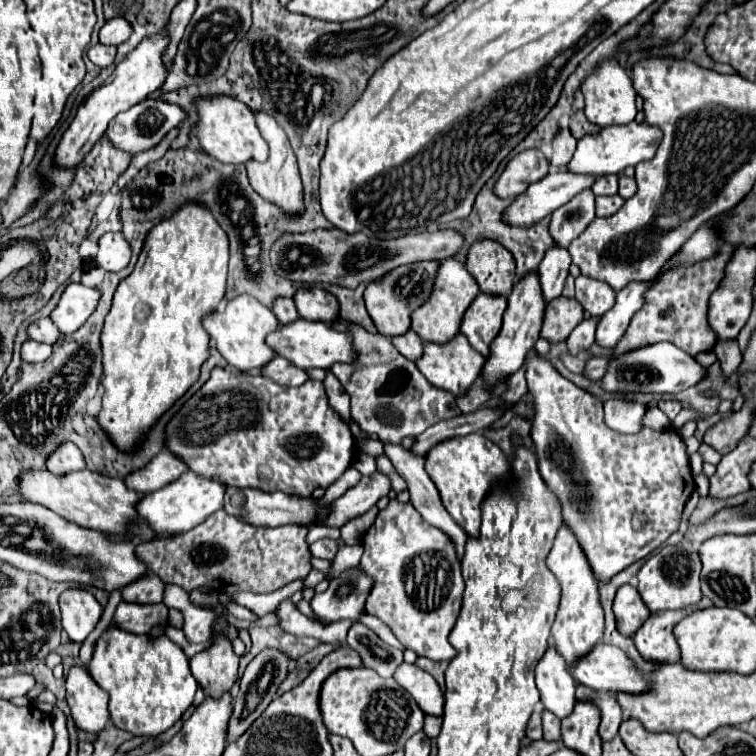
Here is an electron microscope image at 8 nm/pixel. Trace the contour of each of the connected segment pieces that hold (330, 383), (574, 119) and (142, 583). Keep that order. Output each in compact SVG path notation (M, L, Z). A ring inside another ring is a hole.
M327 370L327 376L325 376L323 384L325 384L327 396L329 396L331 408L335 412L339 412L345 422L349 422L349 394L343 390L341 382L337 380L337 376L331 370Z
M577 110L577 112L569 118L569 130L571 130L571 134L579 140L579 138L583 138L585 134L593 134L593 132L597 132L597 130L601 130L601 128L593 126L593 124L585 118L583 110Z
M151 572L151 574L143 574L135 582L127 584L121 592L123 592L125 602L155 604L155 602L163 600L163 590L165 590L165 582L161 582L161 578L157 578Z

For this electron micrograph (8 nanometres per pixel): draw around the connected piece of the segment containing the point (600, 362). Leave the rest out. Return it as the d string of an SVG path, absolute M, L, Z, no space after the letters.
M589 358L581 376L587 380L599 380L605 374L605 368L607 368L605 358Z

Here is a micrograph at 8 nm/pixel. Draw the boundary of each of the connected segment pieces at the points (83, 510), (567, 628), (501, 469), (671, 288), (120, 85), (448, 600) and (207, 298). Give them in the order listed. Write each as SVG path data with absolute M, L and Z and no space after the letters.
M31 468L19 474L19 494L23 500L47 506L55 514L61 514L69 522L75 522L85 528L93 528L105 534L125 534L131 530L143 542L153 538L153 532L145 522L137 518L135 504L141 494L129 490L119 478L105 478L103 474L93 474L91 470L77 470L65 476L53 476L45 468Z
M561 526L547 556L547 568L555 574L561 586L561 602L551 630L551 644L557 646L563 658L571 664L579 656L587 654L603 636L603 608L599 604L597 576L593 574L593 568L589 568L585 552L581 550L581 544L577 542L577 536L569 530L569 526Z
M477 432L449 438L449 442L439 442L439 446L433 446L433 450L425 454L425 470L433 478L433 484L441 494L443 506L469 536L477 536L479 532L481 500L497 482L505 482L511 476L507 456L499 450L499 446L495 446L491 440Z
M723 244L717 256L703 260L693 266L679 266L669 270L647 294L645 306L633 316L627 332L615 346L613 354L621 354L627 350L635 350L643 344L653 344L667 340L677 348L685 350L687 354L695 356L697 352L709 352L715 346L715 332L707 324L707 302L711 292L719 286L723 278L725 264L733 254L731 244Z
M165 30L149 36L149 38L143 38L141 44L129 52L125 56L123 62L117 64L117 68L113 70L113 76L107 78L107 82L97 88L77 110L73 122L69 124L69 128L65 130L61 142L57 144L57 150L55 150L55 156L53 156L53 164L59 166L59 168L77 168L85 154L89 154L91 146L105 134L109 122L123 110L127 110L129 106L145 100L149 94L153 94L155 90L159 90L165 82L165 78L169 76L169 66L165 64L163 60L163 54L165 50L169 48L169 36L165 34Z
M393 498L363 536L363 558L359 568L373 580L365 604L367 614L381 618L397 640L405 648L417 652L417 656L435 662L455 656L455 648L449 644L449 632L461 610L463 578L453 542L449 542L443 530L429 526L411 502Z
M187 200L175 214L173 218L167 218L165 222L159 222L157 226L153 226L153 230L147 234L145 246L139 254L139 260L135 264L135 270L121 280L121 284L117 286L115 298L113 298L113 306L111 312L105 318L105 326L101 332L101 346L103 346L103 386L105 386L105 394L103 394L103 410L99 412L97 420L101 424L101 428L109 434L109 438L115 442L117 448L121 450L133 450L133 446L137 446L137 442L141 440L141 436L151 428L151 424L177 400L181 398L189 386L199 378L199 368L201 364L209 358L209 334L205 332L205 328L201 326L201 318L215 310L221 302L221 298L225 296L225 280L227 280L227 262L229 262L229 238L225 234L225 230L221 230L221 226L217 226L217 220L213 218L213 214L209 214L209 208L203 202L197 200Z

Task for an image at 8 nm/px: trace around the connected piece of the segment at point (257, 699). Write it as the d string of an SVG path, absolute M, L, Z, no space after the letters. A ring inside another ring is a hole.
M267 648L263 652L259 652L245 668L241 682L239 682L239 692L233 704L233 714L229 720L229 740L237 740L261 714L263 710L269 706L269 702L273 700L273 696L277 694L277 688L281 686L281 682L287 678L289 674L289 666L291 666L291 658L275 648Z

